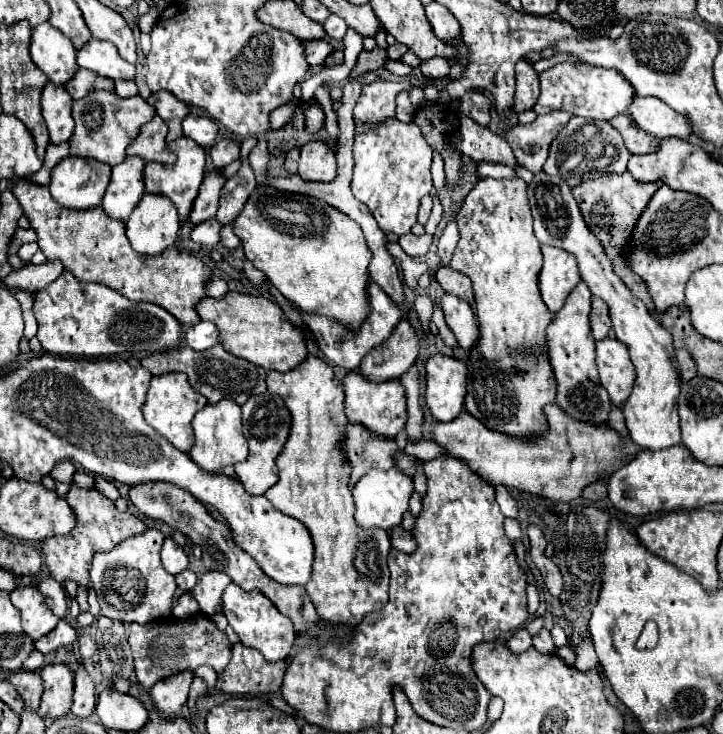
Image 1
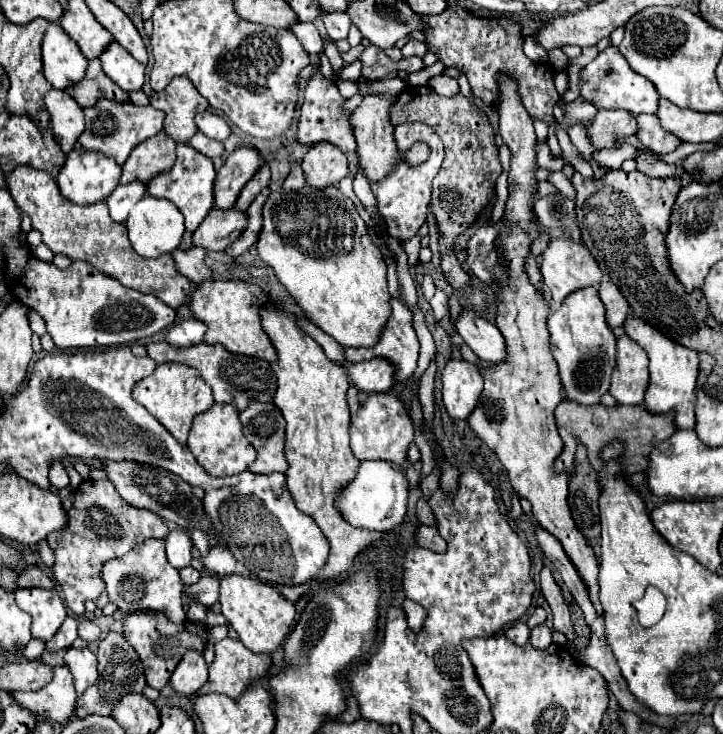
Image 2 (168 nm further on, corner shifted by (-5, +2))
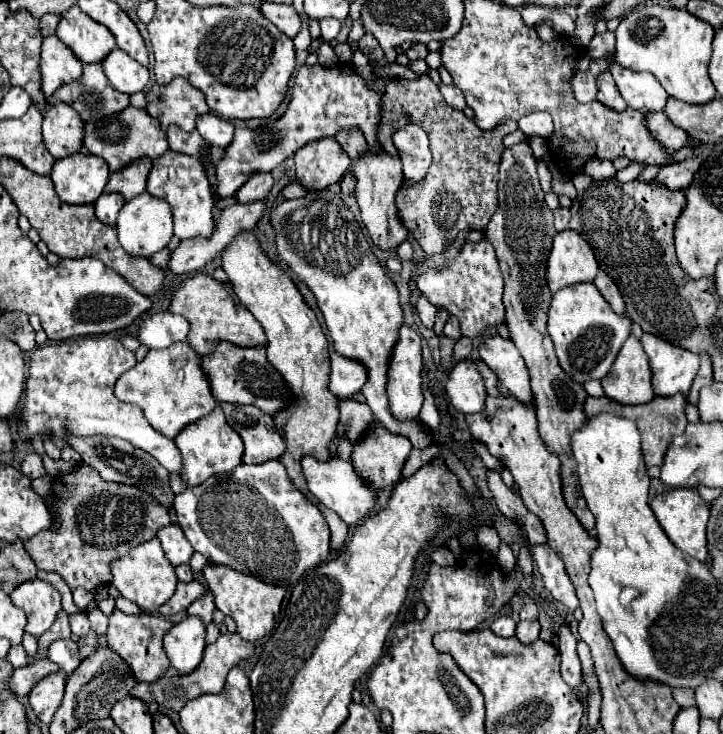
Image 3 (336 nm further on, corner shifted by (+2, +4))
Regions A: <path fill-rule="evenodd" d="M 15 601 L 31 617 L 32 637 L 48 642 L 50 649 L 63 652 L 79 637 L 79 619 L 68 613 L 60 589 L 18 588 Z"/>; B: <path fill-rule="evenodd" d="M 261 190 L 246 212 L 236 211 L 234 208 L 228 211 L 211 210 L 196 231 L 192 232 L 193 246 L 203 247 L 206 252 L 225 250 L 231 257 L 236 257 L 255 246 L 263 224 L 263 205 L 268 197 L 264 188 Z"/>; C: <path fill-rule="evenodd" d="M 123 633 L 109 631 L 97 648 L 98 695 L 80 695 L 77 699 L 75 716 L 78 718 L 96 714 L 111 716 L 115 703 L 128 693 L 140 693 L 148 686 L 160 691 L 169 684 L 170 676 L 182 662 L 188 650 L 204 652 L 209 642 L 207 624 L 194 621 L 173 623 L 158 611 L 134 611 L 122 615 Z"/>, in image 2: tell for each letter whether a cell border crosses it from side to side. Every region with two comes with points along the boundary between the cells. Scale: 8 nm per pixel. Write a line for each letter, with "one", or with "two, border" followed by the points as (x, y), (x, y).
A: two, border (68, 613), (58, 627), (48, 641)
B: two, border (245, 212), (246, 223), (244, 229), (225, 250)
C: two, border (123, 633), (125, 640), (133, 648), (142, 665), (147, 683)

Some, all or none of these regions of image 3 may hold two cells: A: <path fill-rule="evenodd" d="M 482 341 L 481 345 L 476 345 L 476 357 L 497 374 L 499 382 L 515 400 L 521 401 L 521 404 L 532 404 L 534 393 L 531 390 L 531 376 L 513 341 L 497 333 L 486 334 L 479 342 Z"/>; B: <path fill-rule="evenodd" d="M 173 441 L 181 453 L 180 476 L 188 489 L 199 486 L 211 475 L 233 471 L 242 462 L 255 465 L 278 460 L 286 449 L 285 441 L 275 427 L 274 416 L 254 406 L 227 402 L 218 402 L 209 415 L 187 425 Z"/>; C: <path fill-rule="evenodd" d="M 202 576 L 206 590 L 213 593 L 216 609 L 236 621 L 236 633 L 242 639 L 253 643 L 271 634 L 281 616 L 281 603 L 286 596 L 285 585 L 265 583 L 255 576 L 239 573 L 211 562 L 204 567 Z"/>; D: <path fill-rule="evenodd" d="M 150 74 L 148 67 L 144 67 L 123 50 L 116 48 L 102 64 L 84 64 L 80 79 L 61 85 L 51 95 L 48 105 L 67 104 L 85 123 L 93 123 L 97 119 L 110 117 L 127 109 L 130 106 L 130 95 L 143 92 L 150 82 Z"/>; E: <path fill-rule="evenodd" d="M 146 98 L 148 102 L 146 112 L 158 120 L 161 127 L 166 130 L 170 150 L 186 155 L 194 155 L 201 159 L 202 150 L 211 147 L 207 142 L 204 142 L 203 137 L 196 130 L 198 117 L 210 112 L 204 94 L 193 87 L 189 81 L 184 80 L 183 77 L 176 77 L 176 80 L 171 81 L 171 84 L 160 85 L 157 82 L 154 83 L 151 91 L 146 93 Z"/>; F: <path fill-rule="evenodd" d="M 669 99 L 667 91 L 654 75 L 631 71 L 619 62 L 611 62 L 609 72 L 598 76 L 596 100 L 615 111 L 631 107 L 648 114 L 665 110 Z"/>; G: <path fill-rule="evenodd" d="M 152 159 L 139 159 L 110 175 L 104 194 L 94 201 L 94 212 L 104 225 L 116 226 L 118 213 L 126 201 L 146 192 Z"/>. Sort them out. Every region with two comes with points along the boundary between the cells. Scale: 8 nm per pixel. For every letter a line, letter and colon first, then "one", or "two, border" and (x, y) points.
A: one
B: two, border (218, 404), (224, 419), (240, 436), (243, 443), (242, 461)
C: one
D: two, border (102, 64), (102, 71), (110, 84), (129, 96)
E: two, border (166, 130), (172, 123), (187, 131), (195, 130)
F: two, border (610, 71), (616, 87), (628, 106)
G: two, border (104, 194), (117, 192), (125, 202)

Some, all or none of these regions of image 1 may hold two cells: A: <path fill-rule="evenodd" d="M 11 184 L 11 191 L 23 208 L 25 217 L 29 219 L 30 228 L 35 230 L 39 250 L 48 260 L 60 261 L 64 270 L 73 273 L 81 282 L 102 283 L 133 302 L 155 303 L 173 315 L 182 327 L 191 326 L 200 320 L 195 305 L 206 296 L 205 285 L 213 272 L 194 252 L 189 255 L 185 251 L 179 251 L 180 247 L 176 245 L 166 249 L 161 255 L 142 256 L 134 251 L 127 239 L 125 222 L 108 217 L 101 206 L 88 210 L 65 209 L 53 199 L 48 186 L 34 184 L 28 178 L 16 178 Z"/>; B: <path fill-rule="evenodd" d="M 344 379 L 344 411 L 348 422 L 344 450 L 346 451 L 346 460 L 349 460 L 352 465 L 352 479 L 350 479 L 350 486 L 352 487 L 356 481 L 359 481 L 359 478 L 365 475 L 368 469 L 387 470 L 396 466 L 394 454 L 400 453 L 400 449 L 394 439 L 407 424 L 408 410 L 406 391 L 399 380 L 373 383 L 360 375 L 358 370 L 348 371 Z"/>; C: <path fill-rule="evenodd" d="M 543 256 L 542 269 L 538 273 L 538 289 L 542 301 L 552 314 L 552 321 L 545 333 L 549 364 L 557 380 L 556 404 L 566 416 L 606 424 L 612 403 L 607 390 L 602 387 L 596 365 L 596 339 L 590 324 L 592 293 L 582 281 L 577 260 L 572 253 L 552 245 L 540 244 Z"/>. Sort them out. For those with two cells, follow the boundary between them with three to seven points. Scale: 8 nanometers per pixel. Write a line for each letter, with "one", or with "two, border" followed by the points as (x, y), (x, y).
A: one
B: two, border (348, 424), (360, 424), (379, 436), (393, 440)
C: two, border (581, 279), (570, 291), (560, 308), (552, 314)

